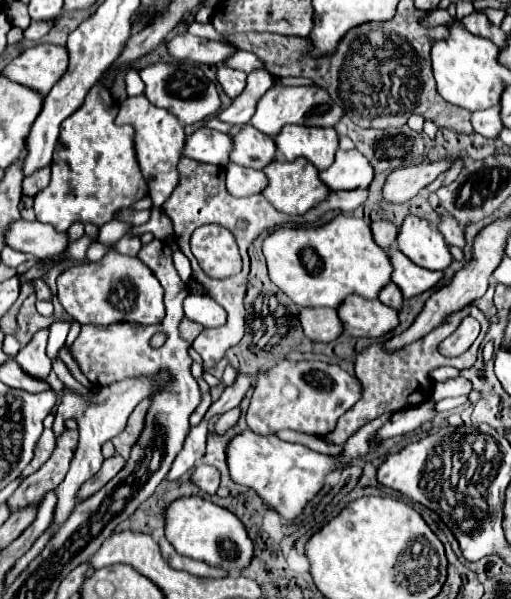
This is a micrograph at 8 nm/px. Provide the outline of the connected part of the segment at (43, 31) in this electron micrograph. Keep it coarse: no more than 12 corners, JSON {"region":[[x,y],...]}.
{"region":[[33,21],[25,31],[25,39],[39,41],[45,37],[53,21]]}

